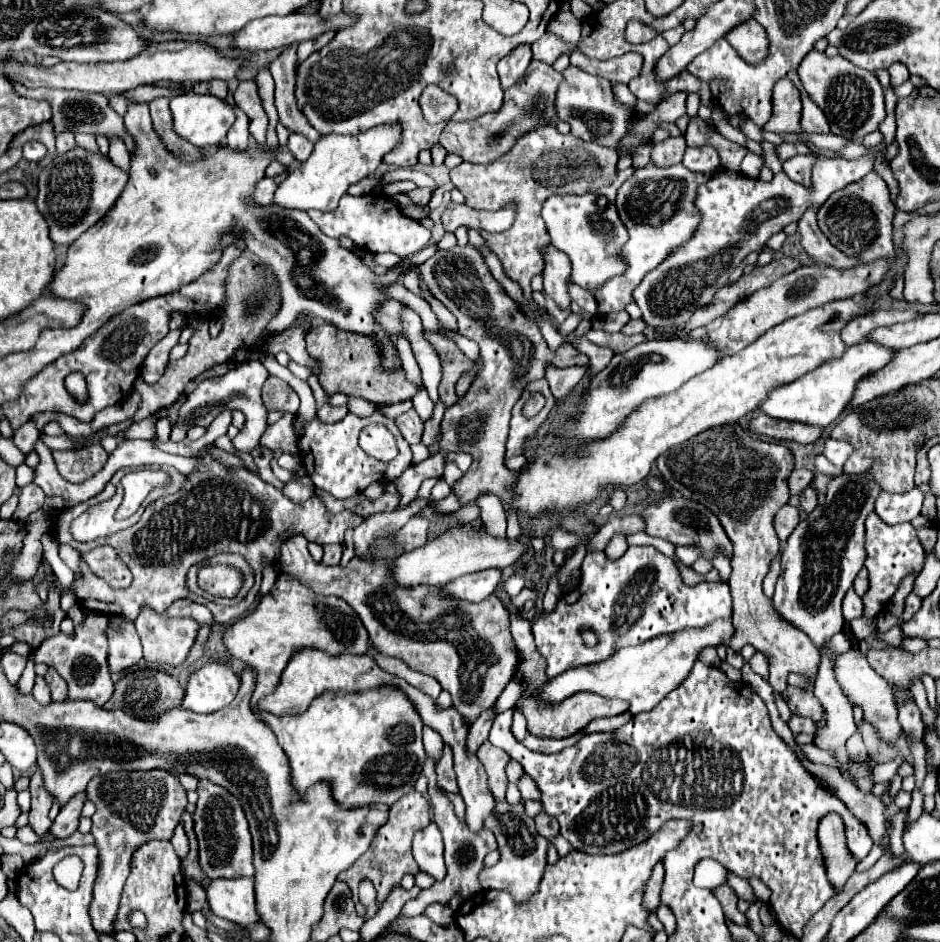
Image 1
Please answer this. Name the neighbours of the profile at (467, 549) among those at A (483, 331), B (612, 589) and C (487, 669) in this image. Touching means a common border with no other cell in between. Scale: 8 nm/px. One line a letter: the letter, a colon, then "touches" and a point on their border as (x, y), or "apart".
A: touches (513, 536)
B: apart
C: touches (410, 585)

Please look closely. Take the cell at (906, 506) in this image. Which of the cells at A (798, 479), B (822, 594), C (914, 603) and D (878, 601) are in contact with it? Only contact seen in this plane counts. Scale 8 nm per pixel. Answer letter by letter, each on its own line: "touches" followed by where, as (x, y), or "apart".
A: apart
B: touches (874, 500)
C: apart
D: touches (889, 523)

